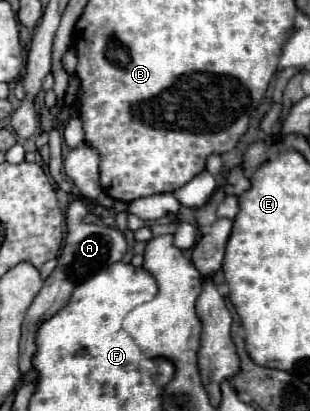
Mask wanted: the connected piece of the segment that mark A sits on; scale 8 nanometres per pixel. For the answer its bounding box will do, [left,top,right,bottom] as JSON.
[20,203,128,373]

